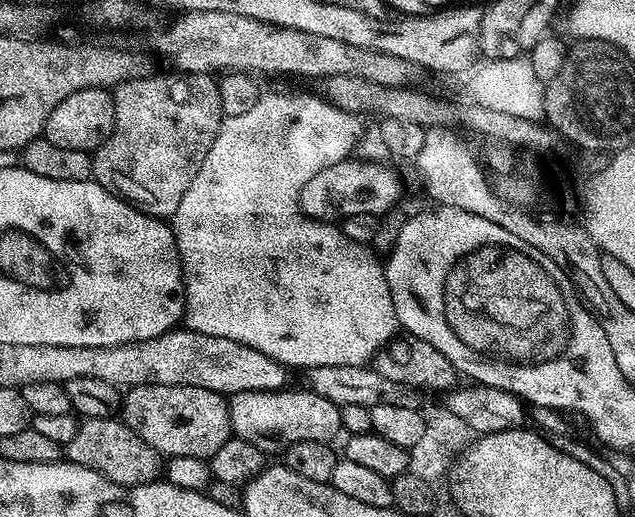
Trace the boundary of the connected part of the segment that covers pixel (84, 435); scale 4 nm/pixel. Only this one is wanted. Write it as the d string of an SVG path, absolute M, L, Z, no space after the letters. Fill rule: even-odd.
M120 418L85 419L78 434L74 434L74 442L67 444L66 456L71 463L86 466L124 488L151 484L159 481L162 476L160 453L155 452L146 442L142 442L142 438L138 438L138 434L134 434L134 430L130 430L130 426Z

